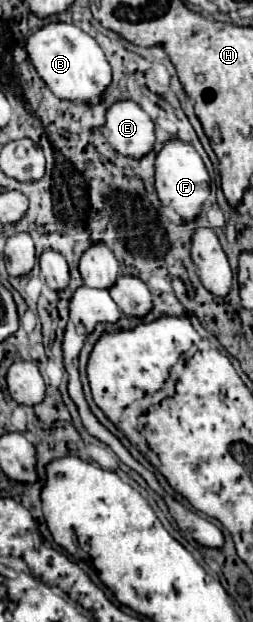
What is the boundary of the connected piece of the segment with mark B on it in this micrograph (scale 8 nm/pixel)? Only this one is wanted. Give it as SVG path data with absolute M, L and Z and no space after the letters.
M47 24L27 38L27 52L39 76L61 100L99 104L111 84L111 66L99 44L73 24Z

